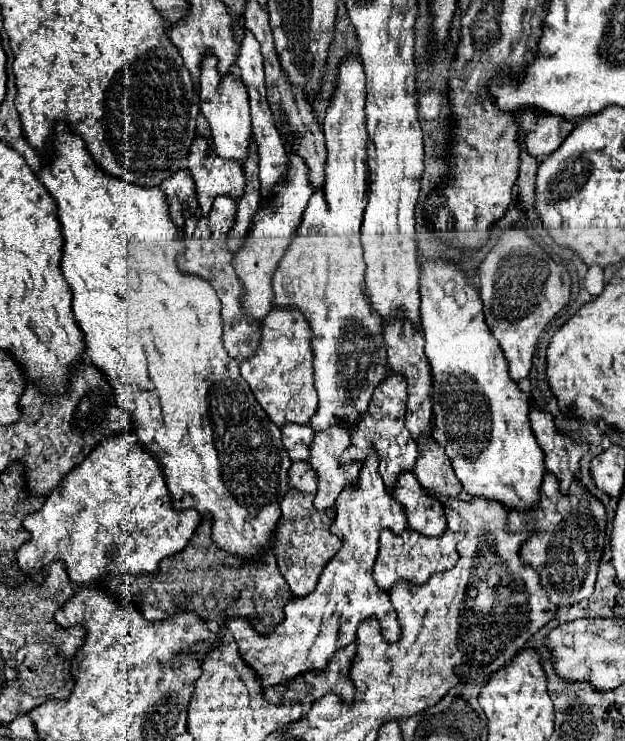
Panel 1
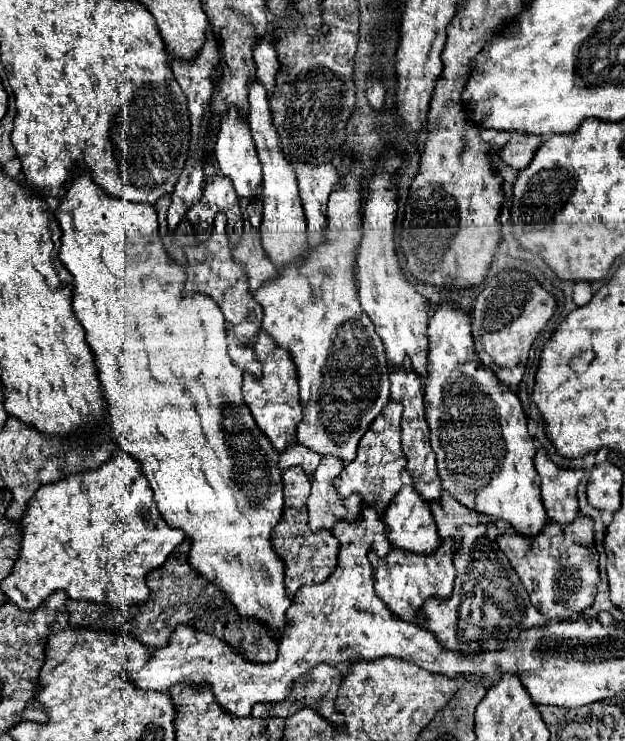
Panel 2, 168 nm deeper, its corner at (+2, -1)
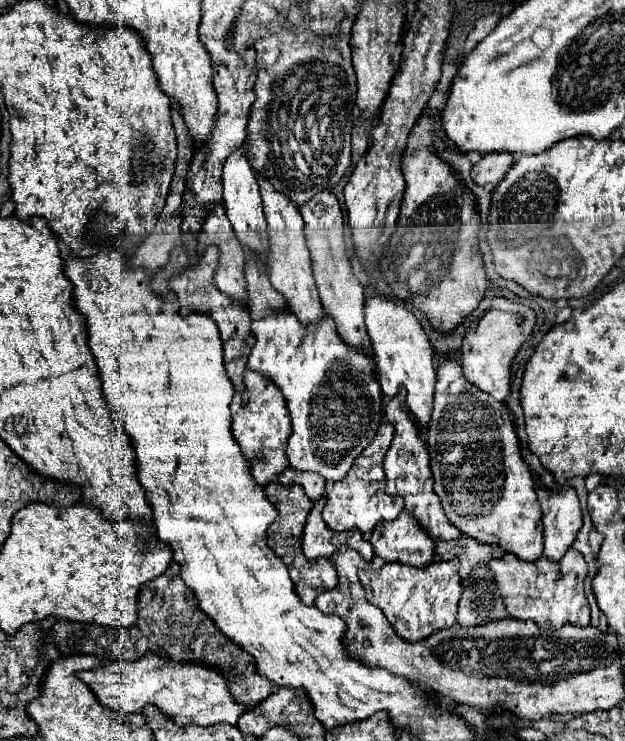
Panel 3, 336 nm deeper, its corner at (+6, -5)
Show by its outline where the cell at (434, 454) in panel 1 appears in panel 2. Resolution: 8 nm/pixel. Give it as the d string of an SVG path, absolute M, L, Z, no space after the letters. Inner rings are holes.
M448 491L442 493L442 497L438 501L434 501L432 507L432 515L436 519L436 525L438 525L438 535L442 539L456 539L458 537L458 527L464 525L464 523L486 523L486 521L492 521L488 515L484 513L478 513L478 511L472 511L468 507L462 507L462 503L454 501Z

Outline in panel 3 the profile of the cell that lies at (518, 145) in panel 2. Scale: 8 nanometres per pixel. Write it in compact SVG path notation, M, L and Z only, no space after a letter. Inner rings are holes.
M484 155L470 171L472 181L492 191L510 169L510 163L514 163L512 155Z

